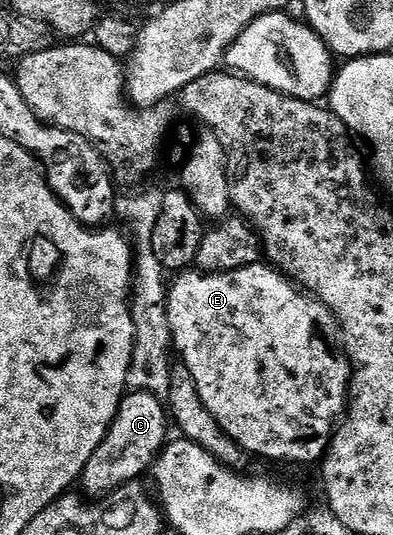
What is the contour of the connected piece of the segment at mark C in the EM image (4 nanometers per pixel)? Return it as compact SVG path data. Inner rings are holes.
M128 392L119 404L119 410L105 439L97 447L97 451L93 451L89 463L83 468L82 492L88 498L98 499L117 491L122 485L138 482L139 476L143 472L144 476L154 466L168 444L167 425L169 429L169 413L160 398L152 393Z

